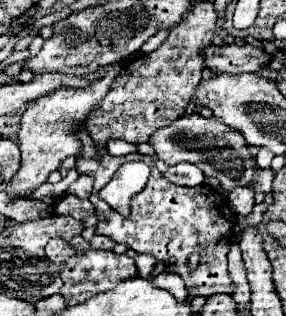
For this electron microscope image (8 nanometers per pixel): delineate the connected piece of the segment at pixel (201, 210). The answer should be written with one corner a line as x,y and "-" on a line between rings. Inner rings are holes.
86,131
80,133
82,139
82,153
76,157
76,169
80,173
88,173
94,177
94,191
90,195
90,201
94,203
100,221
98,231
102,235
108,235
116,243
126,243
136,253
150,253
156,257
156,261
168,261
170,257
176,259
172,271
178,273
186,281
186,289
192,297
202,295
214,295
214,293
234,293
232,279
228,277
226,269
226,255
228,247
232,243
232,225
234,225
234,213
230,211
230,205
226,203
226,197
214,189
208,189
206,185
198,187
182,187
170,183
152,163
150,157
144,157
140,153
128,155
128,159
142,159
150,165
152,173
148,177
146,187
132,197
130,203
130,215
122,217
118,211
114,211
106,201
98,197
98,191
112,179
116,169
120,167
122,157
112,157
110,153
102,153
102,165
100,159
96,159
94,143
-
192,253
200,255
198,269
190,273
186,269
188,257

